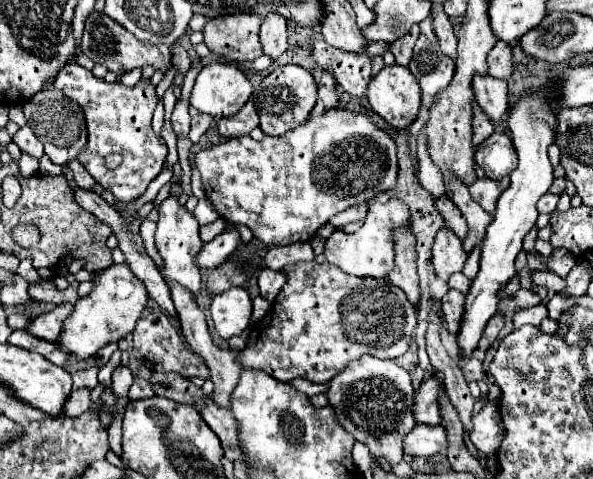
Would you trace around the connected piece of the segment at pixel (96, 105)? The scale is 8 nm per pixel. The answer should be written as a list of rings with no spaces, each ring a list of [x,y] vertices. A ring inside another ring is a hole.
[[[70,61],[56,75],[54,89],[76,101],[84,111],[88,143],[84,147],[84,155],[78,157],[84,169],[98,185],[112,191],[118,201],[132,201],[140,197],[162,171],[168,155],[164,139],[152,131],[152,113],[158,105],[156,85],[152,85],[150,79],[140,79],[132,87],[120,81],[108,83]]]

